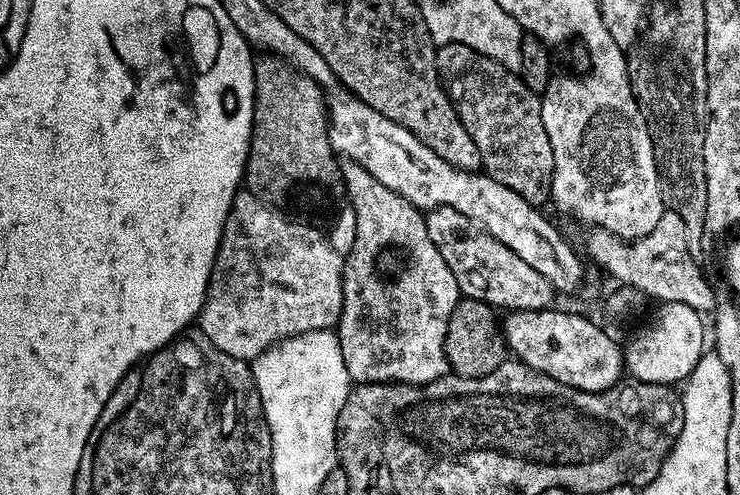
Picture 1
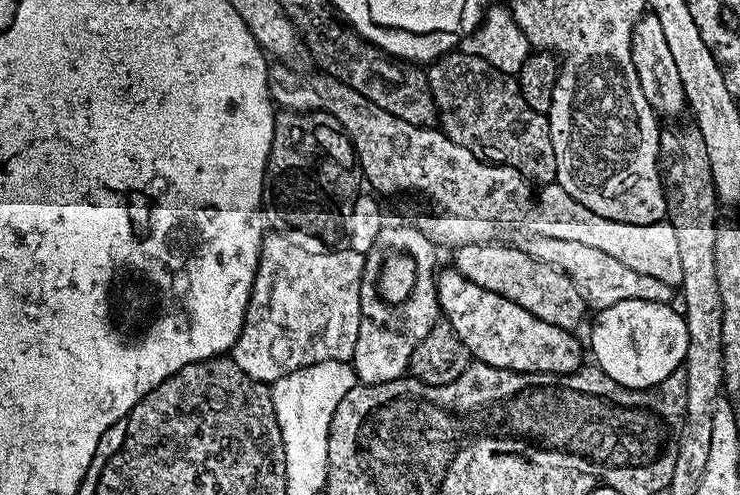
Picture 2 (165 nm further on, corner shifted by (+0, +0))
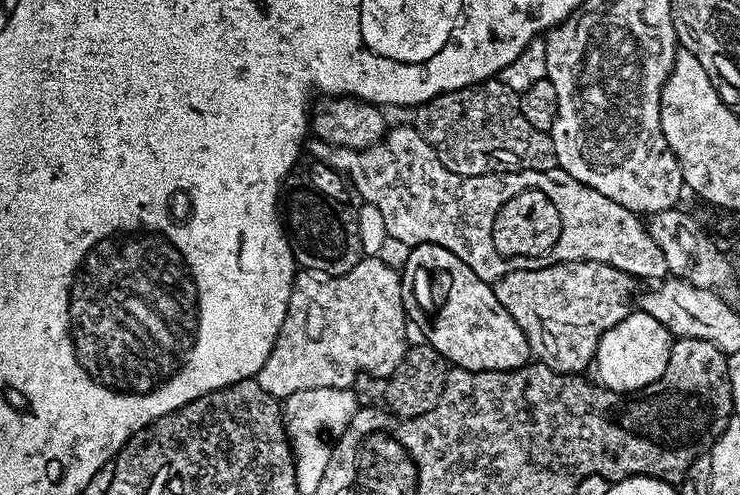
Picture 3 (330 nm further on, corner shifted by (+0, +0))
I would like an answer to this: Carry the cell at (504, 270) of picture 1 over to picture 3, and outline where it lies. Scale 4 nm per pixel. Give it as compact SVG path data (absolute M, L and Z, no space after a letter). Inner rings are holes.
M571 260L565 264L546 266L544 269L525 267L517 272L509 271L495 282L494 287L498 302L502 302L502 306L510 310L514 322L522 326L522 334L526 334L528 345L532 348L532 356L556 372L580 374L585 371L587 364L589 367L595 361L602 334L618 326L618 322L622 322L622 318L626 318L629 312L633 311L636 284L633 276L606 262Z

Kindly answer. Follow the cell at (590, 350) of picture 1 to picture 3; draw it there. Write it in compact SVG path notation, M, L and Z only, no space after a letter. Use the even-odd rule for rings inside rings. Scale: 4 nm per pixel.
M428 244L409 251L400 285L407 319L420 327L423 339L438 350L449 365L468 372L509 372L529 363L532 348L522 326L498 302L495 287L483 281L450 250Z

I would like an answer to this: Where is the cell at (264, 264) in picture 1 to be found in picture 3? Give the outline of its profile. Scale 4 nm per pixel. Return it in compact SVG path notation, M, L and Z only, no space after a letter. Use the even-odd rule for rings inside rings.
M364 256L354 270L341 276L297 271L290 306L286 310L282 330L274 342L274 350L270 350L270 358L266 358L262 370L258 370L254 377L258 386L262 386L266 394L283 398L315 388L352 388L363 372L381 378L391 376L410 347L410 324L404 310L400 277L401 273L397 269L395 272L380 256Z

